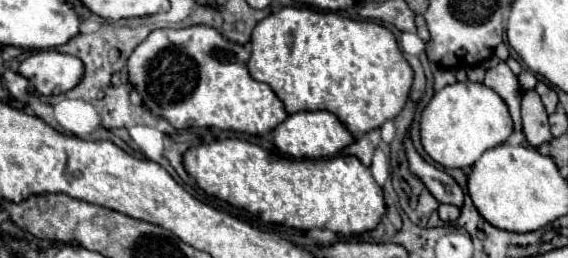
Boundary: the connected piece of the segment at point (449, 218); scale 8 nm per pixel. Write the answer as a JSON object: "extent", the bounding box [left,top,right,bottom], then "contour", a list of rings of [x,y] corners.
{"extent":[439,204,459,224],"contour":[[[441,204],[439,206],[439,218],[443,220],[443,222],[447,222],[447,224],[451,224],[451,222],[455,222],[457,218],[459,218],[459,208],[457,206],[451,206],[451,204]]]}

